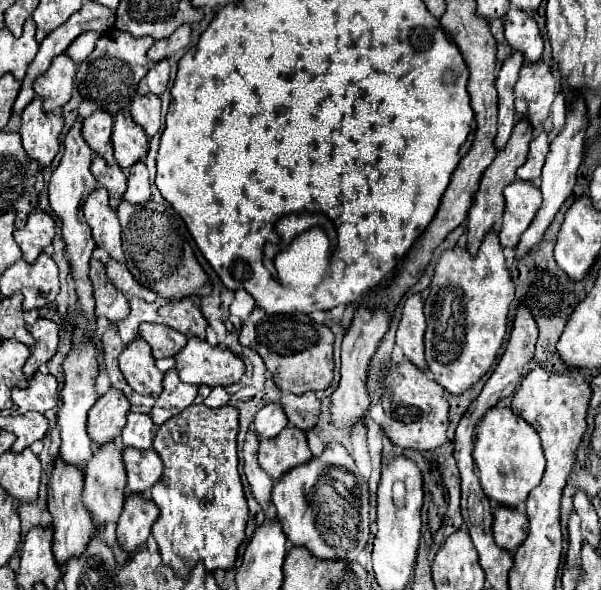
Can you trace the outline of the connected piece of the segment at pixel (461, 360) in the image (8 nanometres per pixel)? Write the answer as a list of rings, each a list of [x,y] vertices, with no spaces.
[[[494,230],[482,240],[482,246],[476,256],[470,256],[464,248],[446,250],[442,254],[436,266],[434,280],[430,284],[430,294],[426,298],[424,312],[428,322],[428,330],[426,330],[428,372],[440,386],[444,386],[446,392],[464,394],[490,370],[490,366],[494,364],[498,352],[506,342],[508,312],[510,312],[512,300],[514,300],[514,284],[506,270],[502,246]]]

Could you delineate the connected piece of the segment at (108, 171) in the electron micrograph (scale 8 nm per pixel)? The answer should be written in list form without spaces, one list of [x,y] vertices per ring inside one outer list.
[[[96,156],[92,162],[92,174],[98,180],[98,184],[108,190],[110,206],[118,208],[118,204],[124,196],[124,190],[126,190],[126,176],[124,176],[122,168],[118,164],[108,166],[102,156]]]

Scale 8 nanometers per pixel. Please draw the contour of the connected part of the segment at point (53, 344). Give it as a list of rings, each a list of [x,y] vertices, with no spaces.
[[[38,318],[36,324],[28,326],[28,332],[34,336],[36,344],[32,348],[32,356],[28,358],[28,362],[24,364],[24,374],[26,378],[32,378],[32,374],[38,370],[40,364],[46,364],[58,350],[58,334],[60,328],[56,322],[46,320],[46,318]]]

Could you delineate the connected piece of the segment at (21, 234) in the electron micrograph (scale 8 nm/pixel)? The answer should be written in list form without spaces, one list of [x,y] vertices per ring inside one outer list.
[[[36,208],[32,214],[28,214],[26,226],[14,232],[14,240],[22,248],[22,258],[26,258],[28,262],[36,262],[40,252],[52,244],[54,234],[56,234],[54,218]]]

